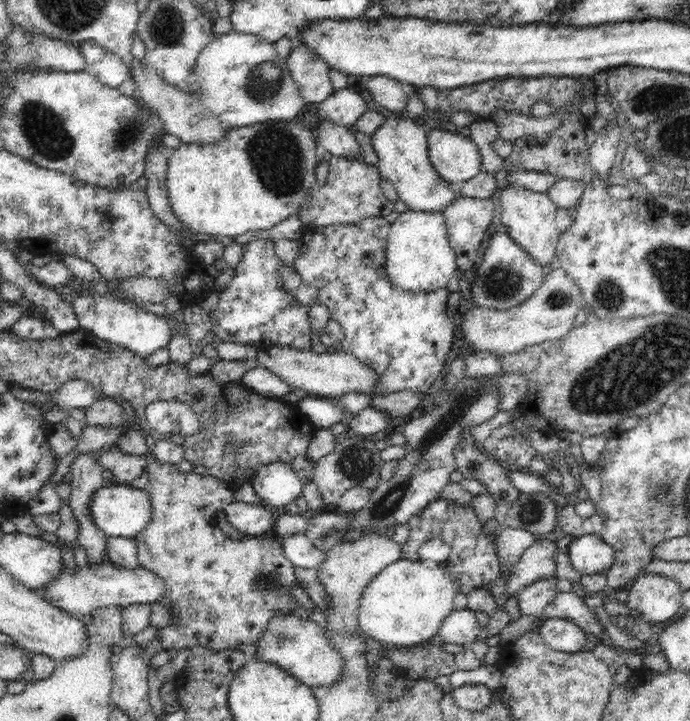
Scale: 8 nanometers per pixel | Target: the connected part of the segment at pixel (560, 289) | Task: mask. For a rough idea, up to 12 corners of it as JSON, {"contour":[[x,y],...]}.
{"contour":[[564,269],[508,310],[472,307],[461,331],[498,356],[566,336],[586,307]]}

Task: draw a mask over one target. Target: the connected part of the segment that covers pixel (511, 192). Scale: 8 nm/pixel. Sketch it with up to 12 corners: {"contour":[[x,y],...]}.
{"contour":[[510,184],[500,195],[502,229],[540,266],[561,232],[557,206]]}

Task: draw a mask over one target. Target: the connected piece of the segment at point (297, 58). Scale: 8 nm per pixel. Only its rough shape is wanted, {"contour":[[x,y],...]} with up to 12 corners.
{"contour":[[296,42],[285,63],[307,107],[335,91],[330,65]]}

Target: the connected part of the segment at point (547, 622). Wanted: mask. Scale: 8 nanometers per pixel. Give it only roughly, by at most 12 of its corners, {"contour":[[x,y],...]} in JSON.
{"contour":[[547,617],[542,640],[558,652],[586,651],[593,643],[565,617]]}

